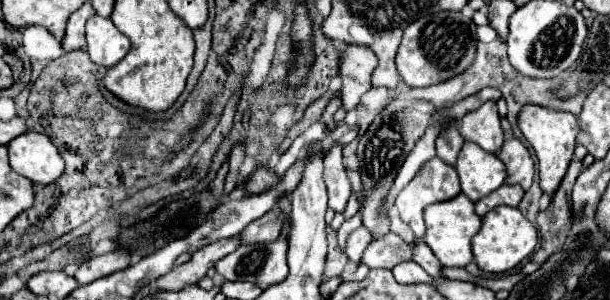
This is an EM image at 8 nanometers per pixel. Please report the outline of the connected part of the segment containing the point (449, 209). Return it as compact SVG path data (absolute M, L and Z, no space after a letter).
M458 194L452 200L430 204L424 210L424 220L426 220L426 234L422 236L422 242L430 246L434 256L442 262L442 266L460 266L464 268L466 264L472 262L472 250L470 250L470 240L474 234L478 234L482 220L474 212L474 202L466 198L464 194Z

